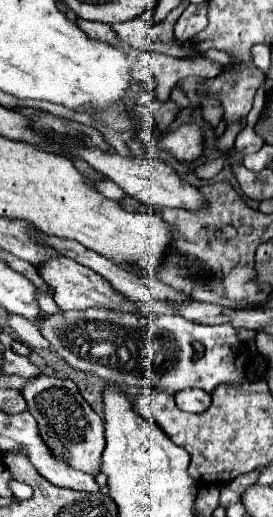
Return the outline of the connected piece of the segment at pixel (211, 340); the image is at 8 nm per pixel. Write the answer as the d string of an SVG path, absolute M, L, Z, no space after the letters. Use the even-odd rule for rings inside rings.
M87 309L87 311L65 311L57 315L49 315L41 321L39 331L51 343L51 347L75 369L93 373L103 381L113 381L125 387L153 387L159 391L181 391L185 387L199 387L211 393L219 383L235 383L239 385L243 379L243 367L247 361L247 347L237 339L237 333L231 325L197 325L183 317L141 317L141 315L119 315L103 309ZM193 341L201 341L205 345L205 353L201 359L193 359Z

